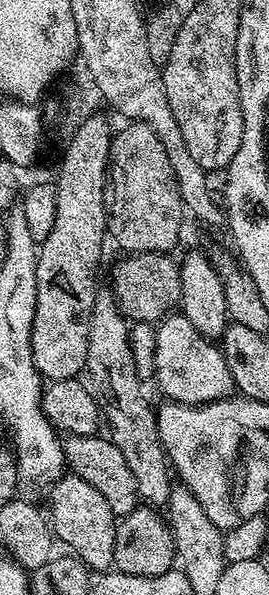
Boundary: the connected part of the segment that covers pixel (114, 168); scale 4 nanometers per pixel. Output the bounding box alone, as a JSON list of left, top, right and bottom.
[104,121,185,254]

